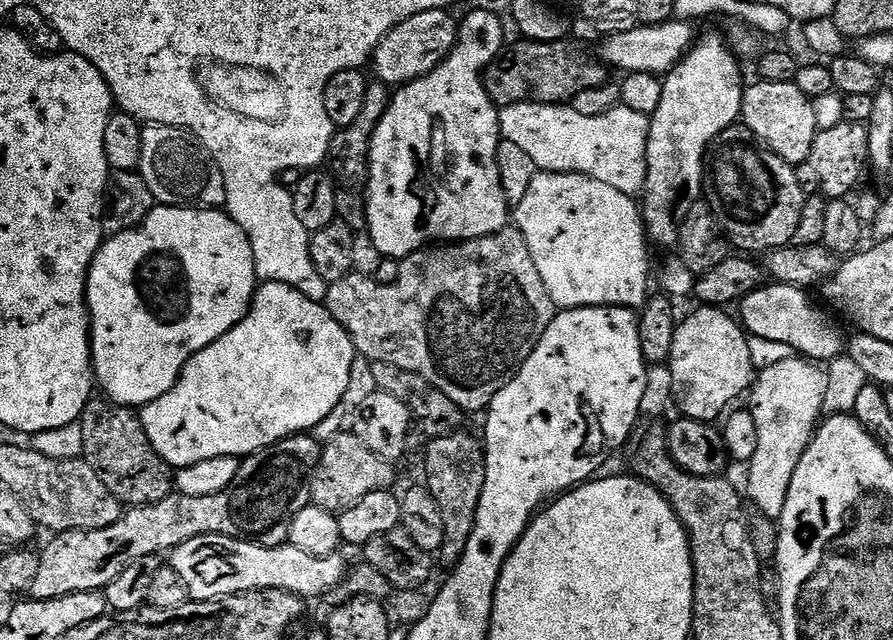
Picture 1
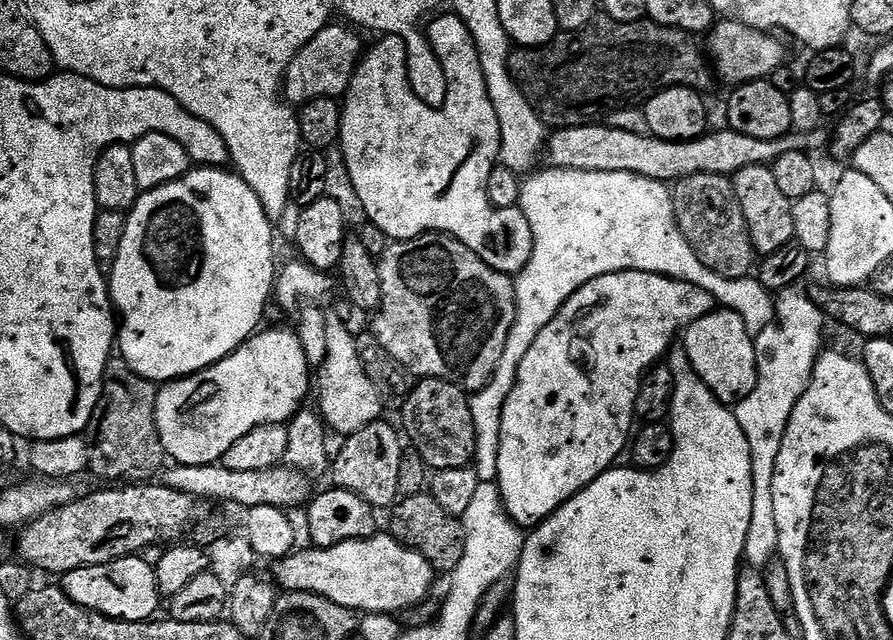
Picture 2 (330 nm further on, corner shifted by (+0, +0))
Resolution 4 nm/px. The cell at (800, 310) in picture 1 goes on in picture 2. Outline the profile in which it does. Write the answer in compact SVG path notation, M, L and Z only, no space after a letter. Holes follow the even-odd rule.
M615 272L594 278L586 282L575 292L563 306L558 315L551 317L547 326L540 331L538 338L526 350L522 362L516 368L516 384L510 390L510 394L504 403L502 410L502 430L500 431L500 446L496 450L494 463L496 463L495 483L500 489L500 498L504 502L504 509L508 511L508 517L525 530L531 530L536 525L551 516L561 504L565 504L572 496L577 496L588 484L593 484L602 473L617 463L620 455L625 455L633 435L632 420L636 411L636 395L640 389L640 381L644 379L644 373L649 371L657 363L656 360L665 355L668 349L673 347L678 333L689 328L698 318L702 318L707 312L717 307L714 297L705 289L696 285L677 282L671 276L660 276L657 272Z

